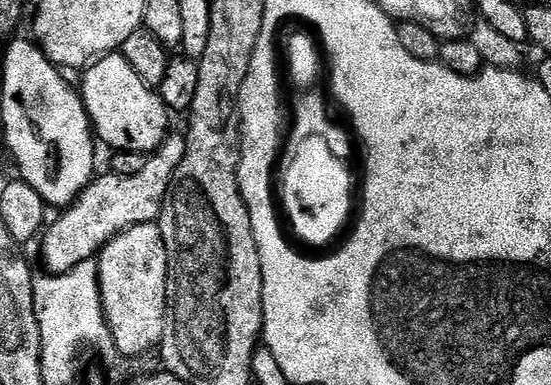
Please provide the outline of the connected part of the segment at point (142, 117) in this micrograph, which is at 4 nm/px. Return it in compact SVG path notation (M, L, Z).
M122 54L103 55L102 58L85 68L83 75L86 76L82 79L82 87L80 86L82 104L86 107L95 136L101 142L103 139L111 147L109 149L111 152L135 151L138 155L149 156L161 147L171 130L171 112L167 111L157 90L144 85L144 81L140 81L140 77L136 77L136 69L132 69L132 65L128 65L128 61L124 61Z

